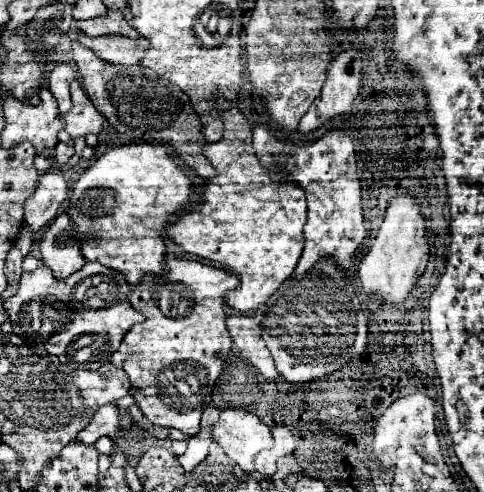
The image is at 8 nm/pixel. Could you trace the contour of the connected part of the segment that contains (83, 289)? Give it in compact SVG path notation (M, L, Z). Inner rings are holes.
M87 262L67 280L57 280L47 266L39 266L35 272L23 274L17 292L7 298L3 306L9 312L17 336L45 348L63 364L107 362L129 328L145 320L145 316L127 302L125 296L129 296L129 292L131 286L123 274L99 262Z

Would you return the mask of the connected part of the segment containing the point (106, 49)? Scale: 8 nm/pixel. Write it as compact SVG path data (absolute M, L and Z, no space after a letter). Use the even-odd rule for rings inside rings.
M81 30L77 32L77 40L93 50L101 60L117 64L117 66L133 66L141 64L143 54L147 54L147 42L143 38L139 40L129 40L123 36L101 36L101 38L91 38L83 34Z

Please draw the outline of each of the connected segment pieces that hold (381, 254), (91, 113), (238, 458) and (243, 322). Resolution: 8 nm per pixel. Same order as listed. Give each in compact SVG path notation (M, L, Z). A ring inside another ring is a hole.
M409 194L393 196L389 200L381 228L373 240L373 246L365 252L359 266L359 278L363 290L367 294L373 294L375 298L381 298L385 304L393 304L393 302L399 304L411 292L413 284L417 282L417 276L423 274L427 260L429 260L427 228L417 196L409 196Z
M73 80L70 84L73 108L63 116L65 130L71 138L87 136L87 134L99 134L105 126L103 114L95 110L95 104L87 98L87 92L83 92L83 86L79 80Z
M241 408L221 410L221 418L213 426L213 438L247 474L255 472L255 456L273 446L271 428Z
M235 316L229 318L227 328L231 332L231 338L235 342L235 348L243 358L247 358L251 364L259 366L259 374L263 372L277 372L273 366L273 358L261 338L261 326L255 318L245 318L245 316Z

